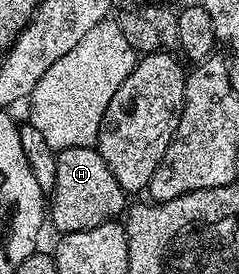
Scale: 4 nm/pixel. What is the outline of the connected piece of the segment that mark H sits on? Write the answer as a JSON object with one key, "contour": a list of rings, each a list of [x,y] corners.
{"contour":[[[76,147],[57,152],[55,189],[47,199],[47,219],[58,227],[58,232],[70,235],[114,222],[126,210],[125,199],[127,193],[119,181],[115,181],[115,173],[107,169],[107,161],[103,161],[96,147]]]}

